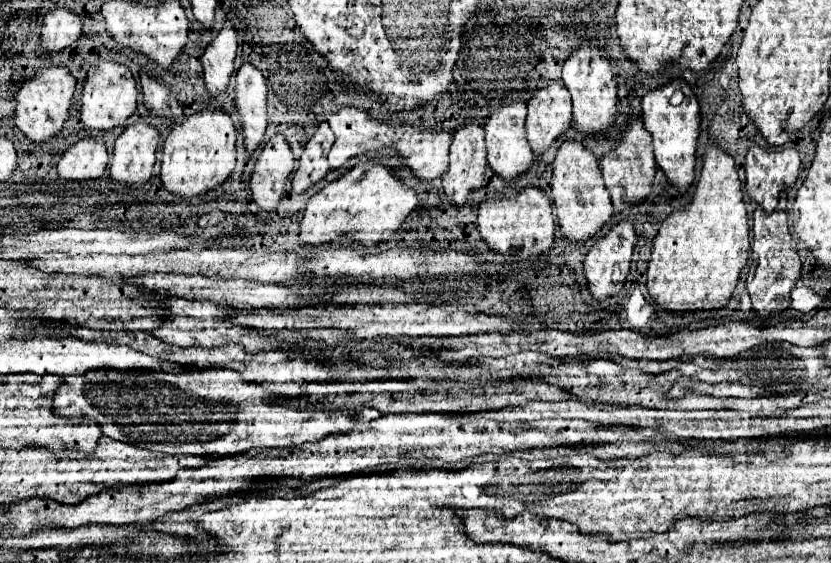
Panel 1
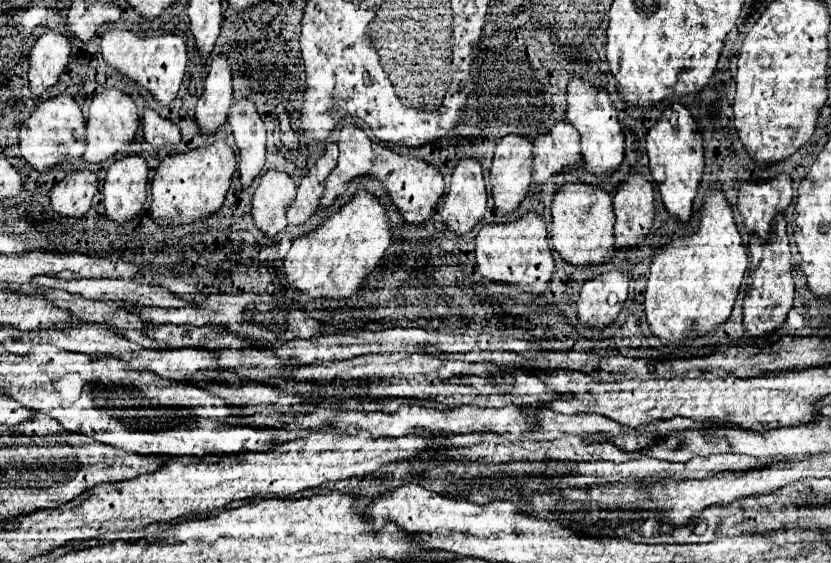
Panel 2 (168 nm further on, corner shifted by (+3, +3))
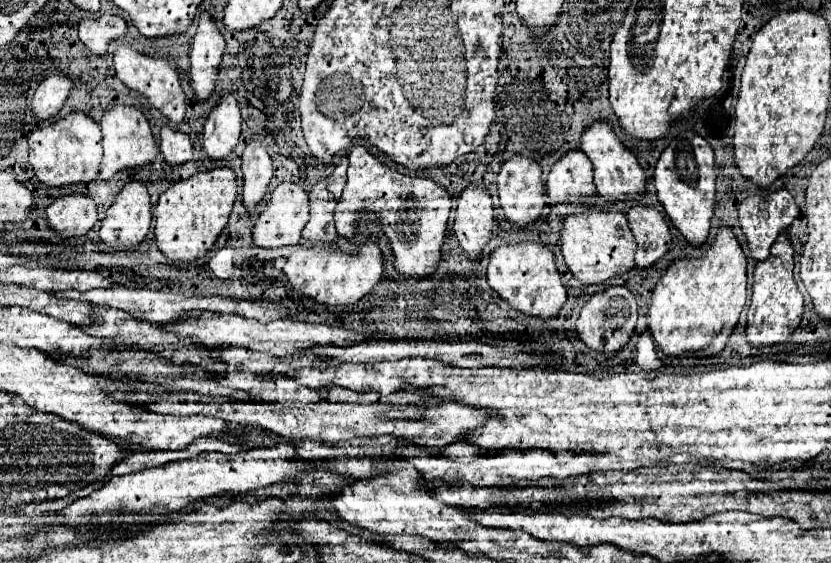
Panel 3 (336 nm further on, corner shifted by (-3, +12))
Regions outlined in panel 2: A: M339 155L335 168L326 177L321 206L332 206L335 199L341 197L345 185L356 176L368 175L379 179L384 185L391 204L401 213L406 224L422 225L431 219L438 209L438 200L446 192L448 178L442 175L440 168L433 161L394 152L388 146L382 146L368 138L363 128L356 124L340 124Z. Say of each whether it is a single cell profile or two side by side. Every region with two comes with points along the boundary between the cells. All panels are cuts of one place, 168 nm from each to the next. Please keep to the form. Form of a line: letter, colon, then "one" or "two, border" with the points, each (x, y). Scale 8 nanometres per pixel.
A: one

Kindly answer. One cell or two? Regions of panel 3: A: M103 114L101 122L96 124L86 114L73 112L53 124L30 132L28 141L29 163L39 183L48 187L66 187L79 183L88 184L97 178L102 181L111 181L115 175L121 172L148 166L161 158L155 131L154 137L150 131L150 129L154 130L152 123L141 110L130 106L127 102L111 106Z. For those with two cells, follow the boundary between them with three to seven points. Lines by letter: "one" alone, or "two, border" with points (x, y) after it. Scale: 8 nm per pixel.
A: two, border (99, 124), (102, 143), (99, 177)

